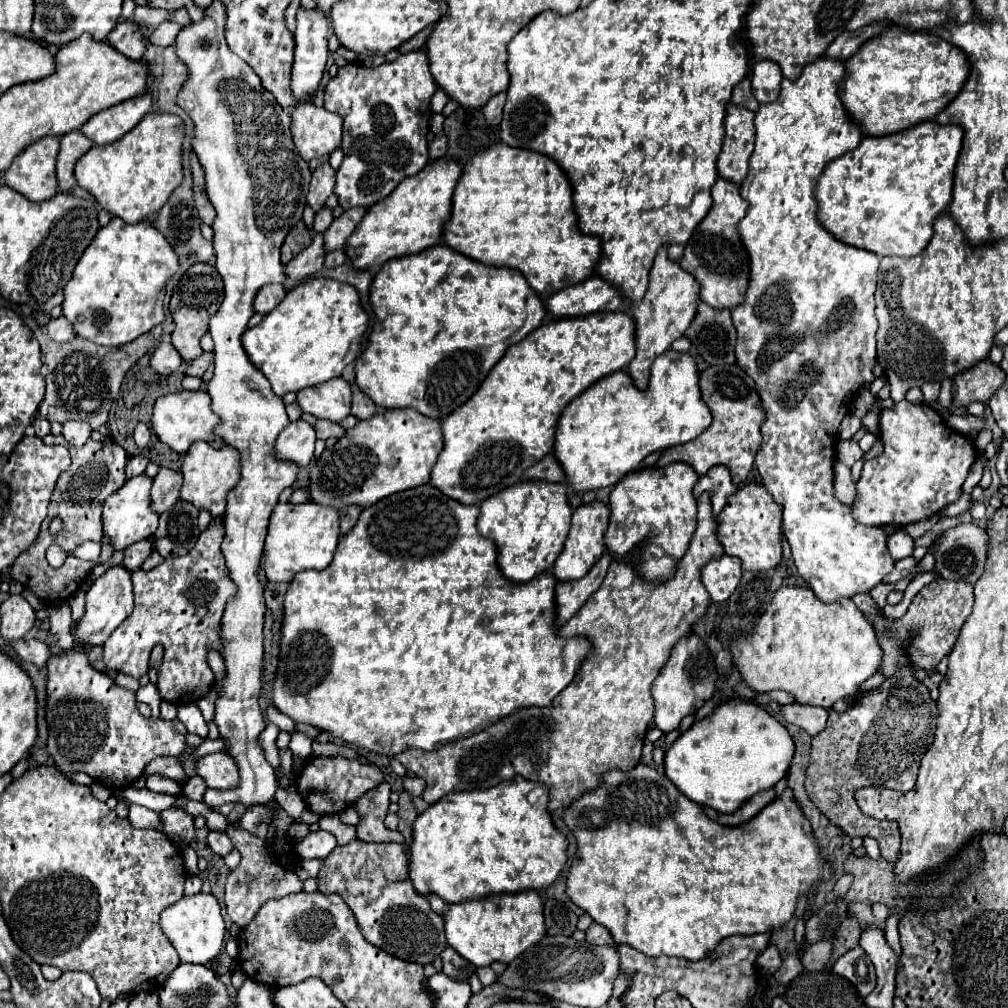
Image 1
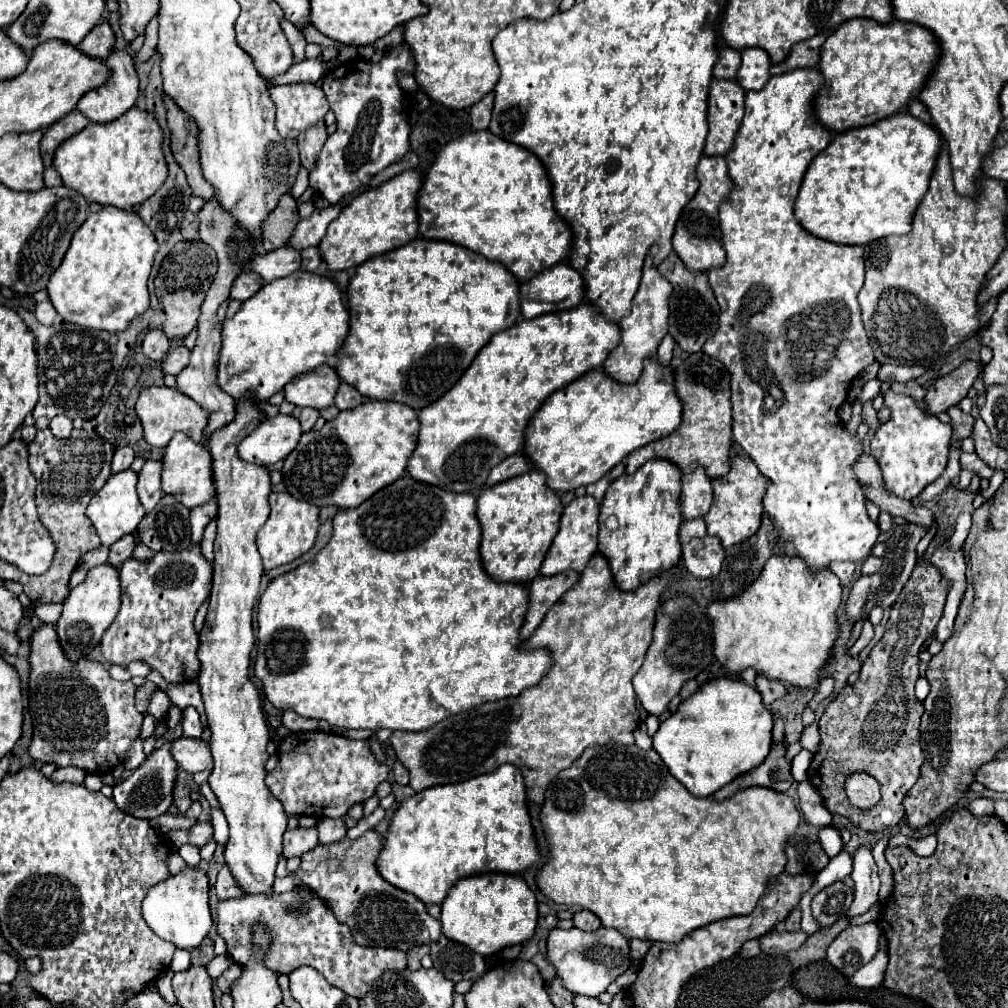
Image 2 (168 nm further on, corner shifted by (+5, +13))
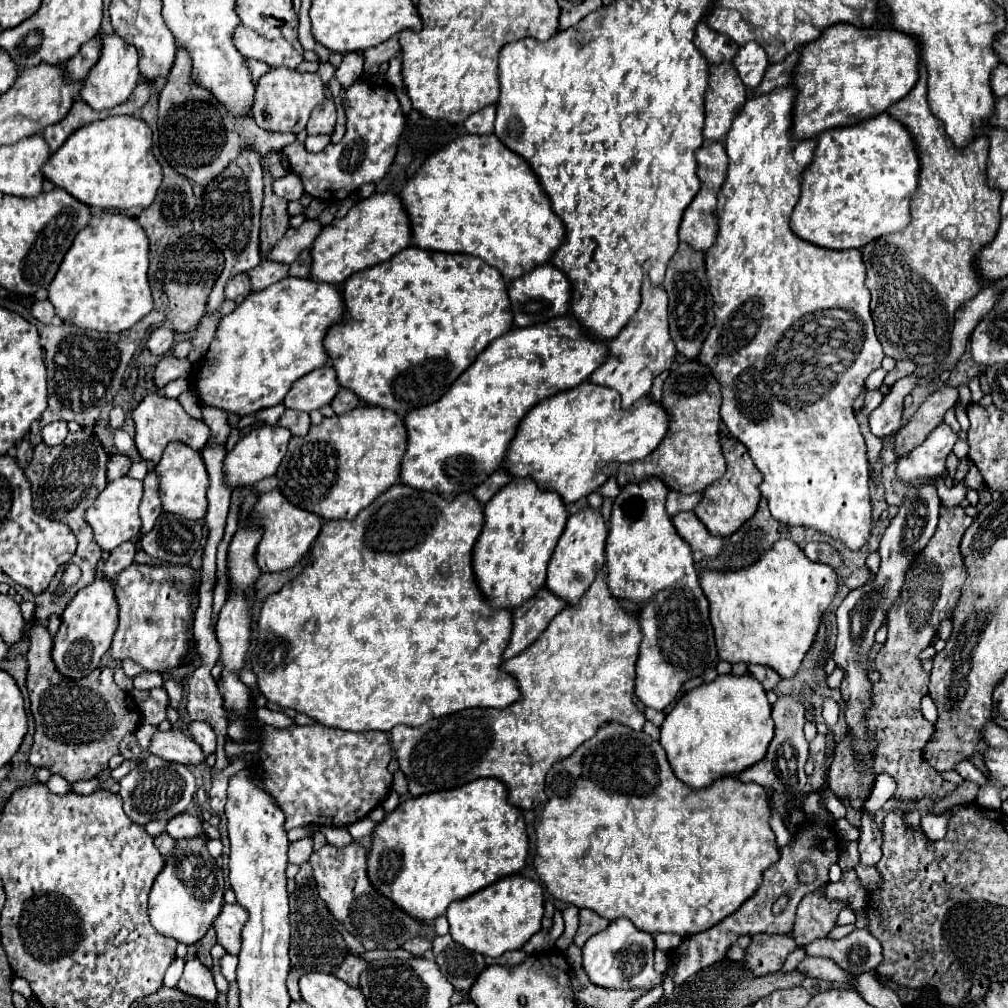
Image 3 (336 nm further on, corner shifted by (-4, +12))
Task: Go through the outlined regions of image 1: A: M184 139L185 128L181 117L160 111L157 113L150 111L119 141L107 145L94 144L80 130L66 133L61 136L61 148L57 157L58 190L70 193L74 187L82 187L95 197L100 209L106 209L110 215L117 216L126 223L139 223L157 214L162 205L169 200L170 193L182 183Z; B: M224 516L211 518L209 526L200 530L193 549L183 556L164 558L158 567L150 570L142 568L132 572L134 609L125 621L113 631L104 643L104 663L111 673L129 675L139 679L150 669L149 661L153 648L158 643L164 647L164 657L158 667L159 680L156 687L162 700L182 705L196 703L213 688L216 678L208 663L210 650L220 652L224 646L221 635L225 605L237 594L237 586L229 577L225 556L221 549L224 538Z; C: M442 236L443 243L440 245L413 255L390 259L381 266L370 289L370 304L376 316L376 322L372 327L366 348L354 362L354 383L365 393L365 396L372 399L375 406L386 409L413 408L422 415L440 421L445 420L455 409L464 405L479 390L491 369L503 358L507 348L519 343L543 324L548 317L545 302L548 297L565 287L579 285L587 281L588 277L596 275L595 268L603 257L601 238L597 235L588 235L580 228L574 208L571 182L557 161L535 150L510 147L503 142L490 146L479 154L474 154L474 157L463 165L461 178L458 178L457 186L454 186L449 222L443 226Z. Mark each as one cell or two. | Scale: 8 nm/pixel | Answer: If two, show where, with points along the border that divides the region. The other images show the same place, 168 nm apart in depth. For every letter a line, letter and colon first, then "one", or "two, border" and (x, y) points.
A: two, border (94, 144), (74, 165), (73, 176), (78, 186)
B: one
C: two, border (443, 243), (484, 264), (515, 268), (544, 301)

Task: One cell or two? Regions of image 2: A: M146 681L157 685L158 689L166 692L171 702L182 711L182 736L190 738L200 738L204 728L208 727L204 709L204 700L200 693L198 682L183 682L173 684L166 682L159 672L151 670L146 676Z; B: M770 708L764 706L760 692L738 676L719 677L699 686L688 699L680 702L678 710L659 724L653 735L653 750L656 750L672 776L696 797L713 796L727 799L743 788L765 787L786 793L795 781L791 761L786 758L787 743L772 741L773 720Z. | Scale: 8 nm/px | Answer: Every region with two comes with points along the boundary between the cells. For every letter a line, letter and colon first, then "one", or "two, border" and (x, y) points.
A: two, border (182, 711), (186, 706), (192, 705), (199, 716), (203, 728)
B: two, border (772, 742), (769, 752), (759, 764), (736, 776), (712, 795)

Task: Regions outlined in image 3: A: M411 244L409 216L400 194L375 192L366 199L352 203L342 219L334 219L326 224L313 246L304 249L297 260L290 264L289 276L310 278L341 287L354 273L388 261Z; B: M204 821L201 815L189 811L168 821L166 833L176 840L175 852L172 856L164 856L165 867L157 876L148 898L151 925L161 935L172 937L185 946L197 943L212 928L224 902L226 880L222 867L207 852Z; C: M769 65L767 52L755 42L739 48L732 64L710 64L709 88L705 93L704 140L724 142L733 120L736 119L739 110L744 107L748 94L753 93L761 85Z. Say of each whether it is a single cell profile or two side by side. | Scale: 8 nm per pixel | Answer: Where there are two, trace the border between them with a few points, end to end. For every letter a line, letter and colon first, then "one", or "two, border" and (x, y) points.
A: two, border (310, 249), (311, 263), (310, 277)
B: two, border (204, 833), (191, 839), (176, 840)
C: two, border (732, 64), (741, 83), (749, 92)

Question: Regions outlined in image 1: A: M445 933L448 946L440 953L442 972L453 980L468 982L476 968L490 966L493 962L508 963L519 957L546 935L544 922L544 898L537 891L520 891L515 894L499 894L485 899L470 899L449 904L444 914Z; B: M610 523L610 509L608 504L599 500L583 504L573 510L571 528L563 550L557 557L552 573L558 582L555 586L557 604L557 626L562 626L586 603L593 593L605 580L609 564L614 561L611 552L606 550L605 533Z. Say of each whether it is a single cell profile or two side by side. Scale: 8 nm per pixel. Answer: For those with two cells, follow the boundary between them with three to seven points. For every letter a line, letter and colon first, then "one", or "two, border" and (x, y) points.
A: two, border (448, 946), (450, 945), (476, 967)
B: two, border (607, 551), (580, 578), (558, 581)

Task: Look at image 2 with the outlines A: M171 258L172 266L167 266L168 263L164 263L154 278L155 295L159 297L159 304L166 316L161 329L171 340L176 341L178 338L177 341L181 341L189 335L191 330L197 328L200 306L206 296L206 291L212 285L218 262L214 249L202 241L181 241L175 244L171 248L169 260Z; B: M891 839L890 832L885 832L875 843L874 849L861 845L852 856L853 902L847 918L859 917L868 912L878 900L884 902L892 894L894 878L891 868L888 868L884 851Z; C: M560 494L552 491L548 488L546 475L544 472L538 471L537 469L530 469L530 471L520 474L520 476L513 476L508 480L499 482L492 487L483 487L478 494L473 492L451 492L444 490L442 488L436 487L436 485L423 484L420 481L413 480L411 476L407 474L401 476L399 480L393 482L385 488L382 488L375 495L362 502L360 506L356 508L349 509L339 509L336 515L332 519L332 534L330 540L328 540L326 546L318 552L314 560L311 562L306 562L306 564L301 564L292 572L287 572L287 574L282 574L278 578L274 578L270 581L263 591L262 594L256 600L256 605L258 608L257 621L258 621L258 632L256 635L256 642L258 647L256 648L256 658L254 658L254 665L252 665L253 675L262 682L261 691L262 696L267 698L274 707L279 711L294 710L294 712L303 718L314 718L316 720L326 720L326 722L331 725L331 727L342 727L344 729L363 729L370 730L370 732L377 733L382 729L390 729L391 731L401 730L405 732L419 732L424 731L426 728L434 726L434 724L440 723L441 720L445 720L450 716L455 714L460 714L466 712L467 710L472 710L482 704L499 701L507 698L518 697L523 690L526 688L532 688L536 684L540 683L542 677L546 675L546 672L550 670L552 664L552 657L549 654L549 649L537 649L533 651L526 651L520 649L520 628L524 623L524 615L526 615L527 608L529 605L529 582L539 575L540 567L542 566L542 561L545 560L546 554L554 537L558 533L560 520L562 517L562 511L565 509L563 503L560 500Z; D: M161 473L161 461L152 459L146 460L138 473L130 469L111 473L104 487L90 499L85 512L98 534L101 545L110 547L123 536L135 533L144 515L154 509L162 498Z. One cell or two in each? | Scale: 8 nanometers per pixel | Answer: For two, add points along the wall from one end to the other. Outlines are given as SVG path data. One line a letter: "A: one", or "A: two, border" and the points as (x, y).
A: one
B: two, border (872, 850), (872, 857), (880, 881), (878, 888), (879, 899)
C: two, border (477, 494), (475, 515), (481, 530), (478, 554), (483, 570), (495, 580), (528, 585)
D: two, border (137, 473), (137, 497), (146, 513)

